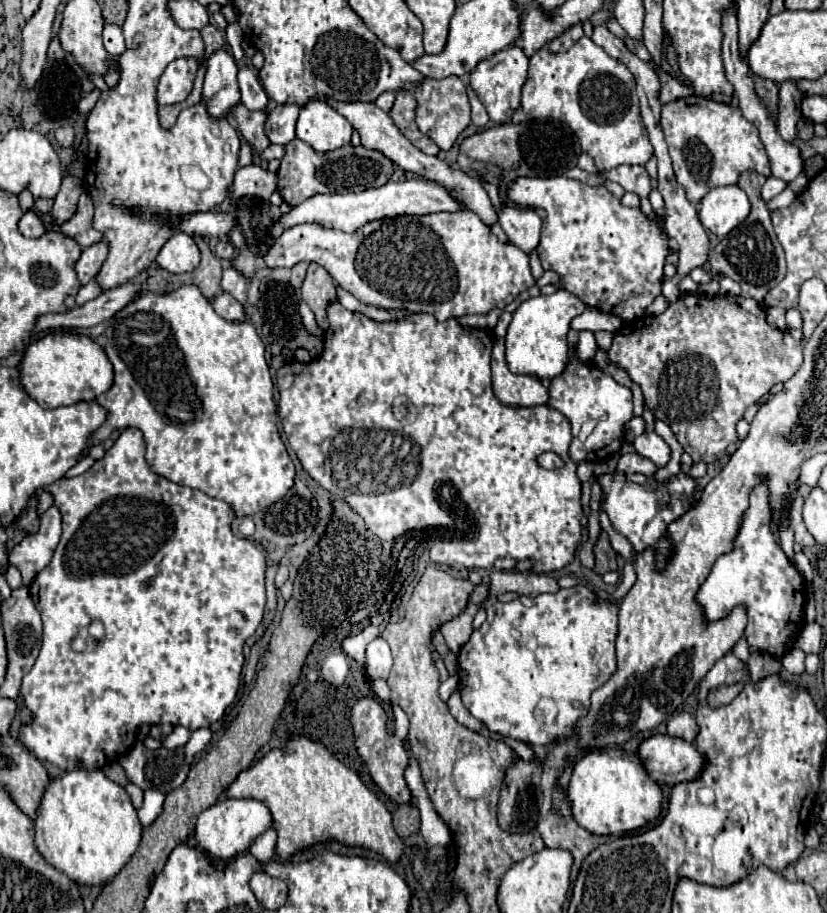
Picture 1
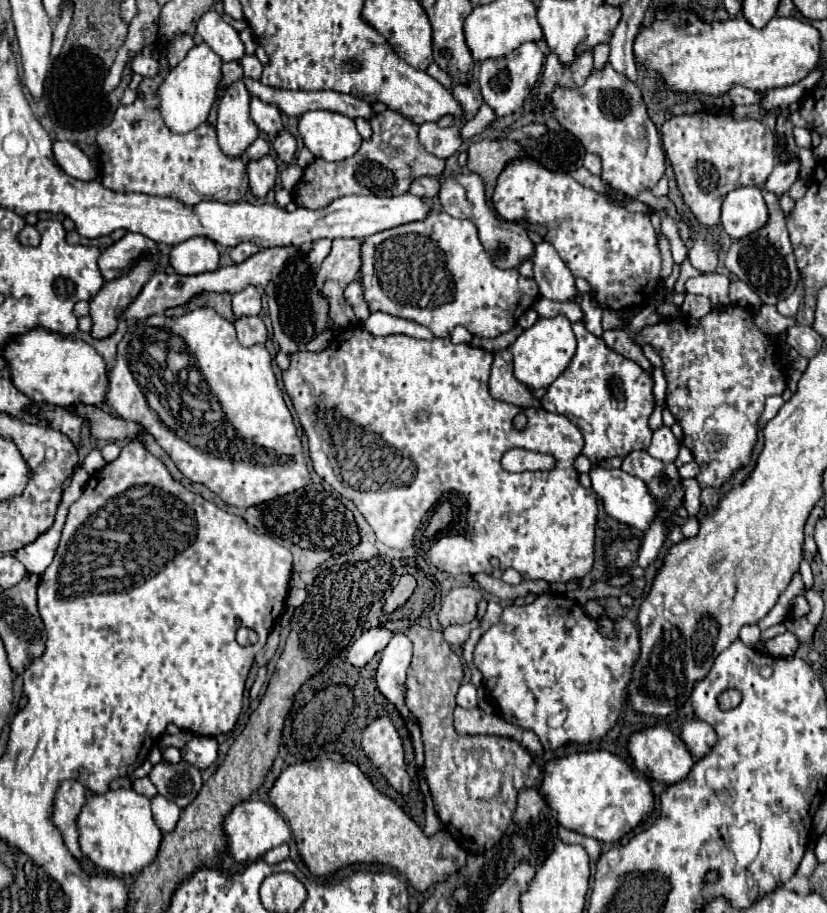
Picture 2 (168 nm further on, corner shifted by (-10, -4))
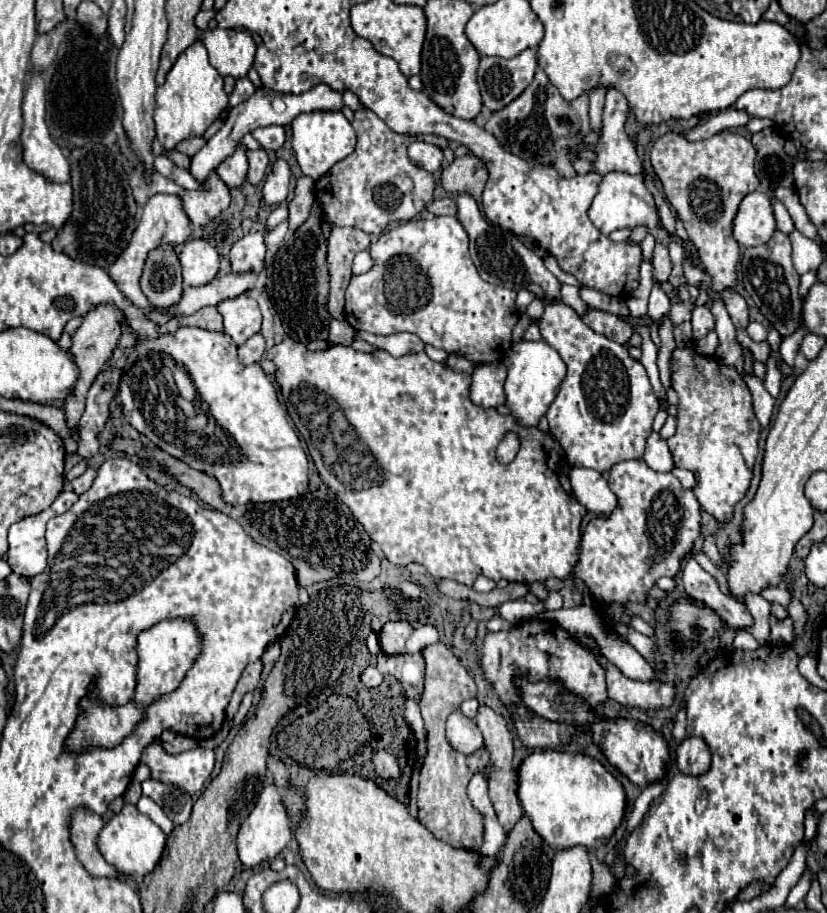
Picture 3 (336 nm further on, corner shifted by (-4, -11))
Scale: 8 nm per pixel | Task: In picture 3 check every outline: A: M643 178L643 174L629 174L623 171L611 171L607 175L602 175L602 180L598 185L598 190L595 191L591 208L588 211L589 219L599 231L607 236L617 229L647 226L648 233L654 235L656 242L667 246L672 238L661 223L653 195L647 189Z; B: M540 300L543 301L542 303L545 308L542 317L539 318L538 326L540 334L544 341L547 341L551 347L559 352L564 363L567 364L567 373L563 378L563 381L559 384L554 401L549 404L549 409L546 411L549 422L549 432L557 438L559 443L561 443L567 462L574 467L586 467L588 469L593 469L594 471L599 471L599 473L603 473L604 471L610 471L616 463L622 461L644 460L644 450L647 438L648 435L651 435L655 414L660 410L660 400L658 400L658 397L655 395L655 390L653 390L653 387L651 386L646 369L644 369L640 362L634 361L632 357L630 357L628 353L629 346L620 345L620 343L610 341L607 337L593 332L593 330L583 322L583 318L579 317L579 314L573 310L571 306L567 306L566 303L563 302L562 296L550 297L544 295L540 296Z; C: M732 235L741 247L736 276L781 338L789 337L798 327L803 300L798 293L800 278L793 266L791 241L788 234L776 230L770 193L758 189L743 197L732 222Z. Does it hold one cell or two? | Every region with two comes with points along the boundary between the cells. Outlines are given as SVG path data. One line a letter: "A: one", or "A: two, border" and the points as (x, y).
A: one
B: one
C: two, border (775, 229), (770, 237), (760, 246), (756, 245), (741, 249)

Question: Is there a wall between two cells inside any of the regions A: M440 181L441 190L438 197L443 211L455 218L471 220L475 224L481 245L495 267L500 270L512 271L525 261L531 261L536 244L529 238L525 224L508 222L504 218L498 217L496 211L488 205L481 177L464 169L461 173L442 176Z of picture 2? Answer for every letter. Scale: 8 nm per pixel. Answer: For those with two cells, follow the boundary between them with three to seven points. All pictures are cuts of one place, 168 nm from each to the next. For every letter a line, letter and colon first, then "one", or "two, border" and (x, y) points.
A: one

